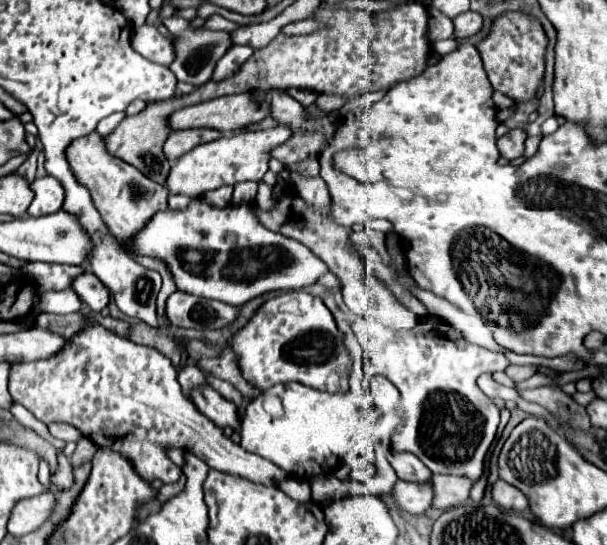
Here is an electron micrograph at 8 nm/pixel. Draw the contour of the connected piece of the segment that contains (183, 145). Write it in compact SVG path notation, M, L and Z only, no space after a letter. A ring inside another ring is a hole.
M184 129L184 131L172 131L166 145L164 145L164 151L166 151L166 157L170 159L170 163L174 165L184 153L188 153L190 149L194 149L196 145L202 145L202 143L208 143L208 141L214 141L222 137L220 131L216 129Z

